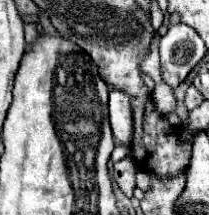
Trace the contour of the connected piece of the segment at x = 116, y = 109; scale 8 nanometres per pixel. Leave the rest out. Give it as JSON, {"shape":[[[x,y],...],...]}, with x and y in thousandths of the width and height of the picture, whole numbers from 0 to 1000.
{"shape":[[[526,419],[526,577],[536,577],[545,642],[574,670],[622,670],[632,651],[622,456],[593,428]]]}

